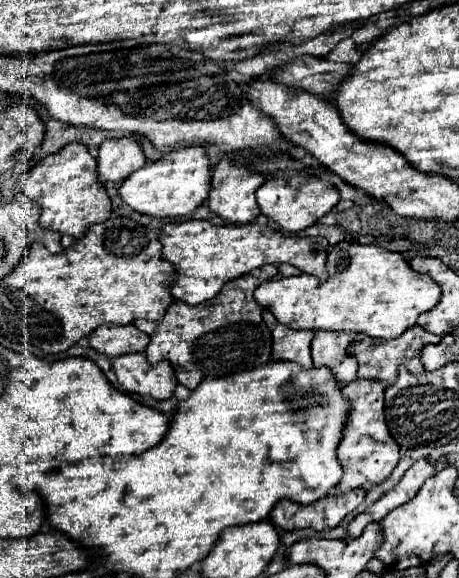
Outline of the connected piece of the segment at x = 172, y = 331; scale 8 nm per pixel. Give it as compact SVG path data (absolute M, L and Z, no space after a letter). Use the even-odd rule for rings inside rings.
M262 266L252 274L244 274L228 282L216 298L204 304L190 306L174 300L158 322L136 320L136 328L150 336L146 348L148 362L170 360L180 384L194 390L206 376L226 376L242 370L256 368L272 360L272 334L262 318L244 318L244 308L254 308L254 290L260 282L272 278L276 266Z

